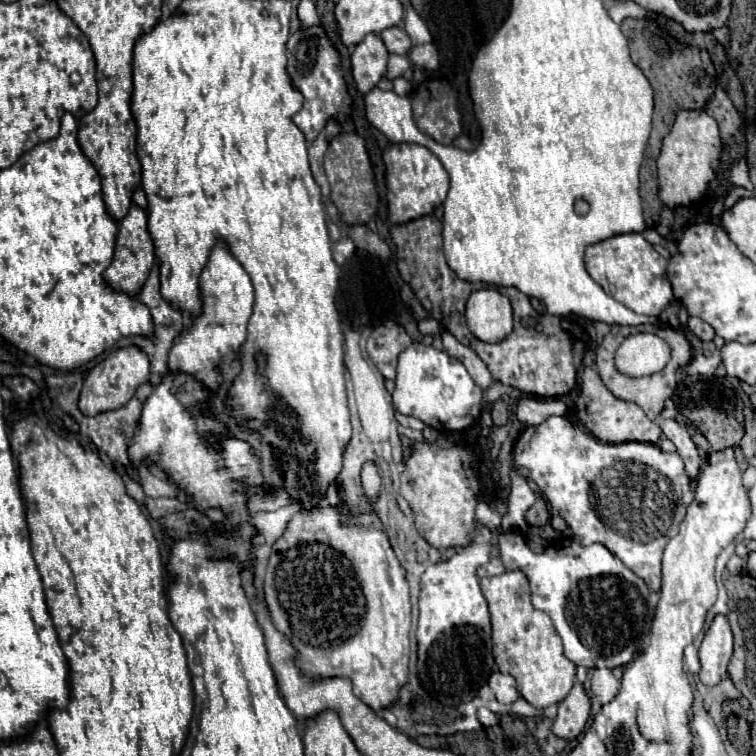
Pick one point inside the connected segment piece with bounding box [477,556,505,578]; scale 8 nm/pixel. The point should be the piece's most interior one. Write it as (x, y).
(493, 567)

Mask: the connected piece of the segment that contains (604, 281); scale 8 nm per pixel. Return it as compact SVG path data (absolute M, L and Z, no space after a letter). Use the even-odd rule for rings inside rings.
M619 234L597 242L585 250L585 266L589 276L617 302L637 314L659 316L673 300L667 280L667 258L663 258L641 234Z

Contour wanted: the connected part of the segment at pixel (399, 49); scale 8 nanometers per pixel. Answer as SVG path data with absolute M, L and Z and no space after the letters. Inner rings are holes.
M397 26L385 28L379 36L381 36L383 44L387 46L387 50L389 50L391 54L407 54L407 50L411 48L409 36L405 34L405 30L401 30L401 28L397 28Z

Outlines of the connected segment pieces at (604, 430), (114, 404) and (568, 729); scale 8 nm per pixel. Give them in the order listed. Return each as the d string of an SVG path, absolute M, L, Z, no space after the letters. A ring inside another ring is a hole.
M585 368L585 372L583 372L581 394L577 400L577 418L601 442L615 442L615 444L619 444L619 442L651 442L651 444L657 444L661 438L659 424L649 420L635 402L625 402L625 400L615 398L605 388L603 380L599 378L599 374L593 368Z
M135 346L115 350L87 374L79 396L79 410L85 416L97 416L99 412L121 408L133 398L137 386L149 382L149 378L151 378L151 372L149 372L149 360L145 352L141 352Z
M575 684L567 698L559 702L559 714L553 722L553 734L565 740L575 740L591 714L591 700L585 694L585 688L581 684Z

